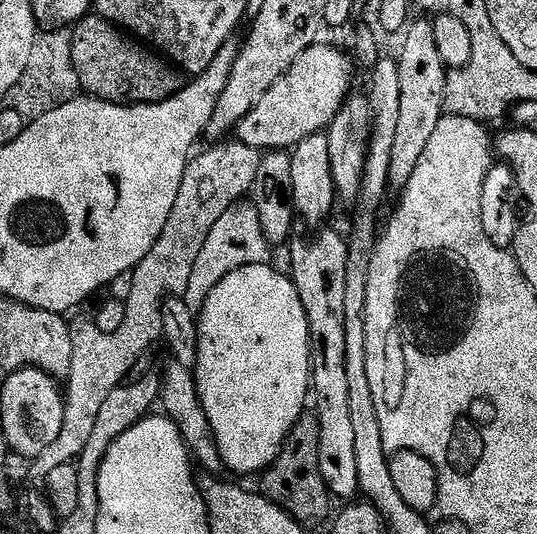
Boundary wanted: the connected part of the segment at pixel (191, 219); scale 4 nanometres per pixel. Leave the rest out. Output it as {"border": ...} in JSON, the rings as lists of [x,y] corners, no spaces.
{"border":[[[230,141],[214,144],[211,150],[206,150],[203,154],[195,153],[191,157],[184,172],[180,196],[176,196],[172,216],[168,216],[168,224],[164,224],[160,240],[156,240],[152,252],[148,252],[148,256],[140,260],[129,279],[130,295],[125,295],[124,298],[124,324],[120,324],[116,332],[109,334],[100,332],[93,320],[70,322],[74,348],[72,368],[64,386],[66,411],[63,428],[56,442],[32,459],[31,479],[44,480],[53,470],[60,468],[60,464],[71,464],[72,454],[70,456],[63,446],[74,450],[75,455],[84,452],[84,444],[88,444],[88,436],[92,436],[92,428],[96,424],[96,416],[100,416],[104,400],[108,400],[112,388],[119,386],[130,369],[147,353],[150,341],[161,335],[162,303],[171,296],[185,295],[196,256],[200,256],[200,248],[204,248],[204,240],[208,240],[212,224],[216,224],[216,220],[220,220],[220,216],[224,216],[230,206],[243,201],[251,193],[262,163],[262,154],[248,144]]]}

